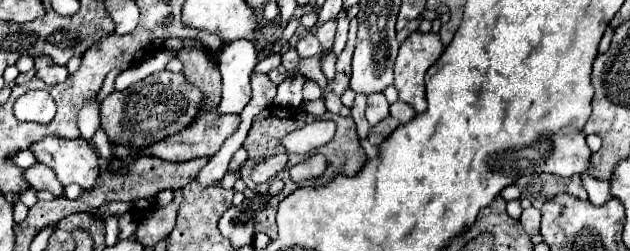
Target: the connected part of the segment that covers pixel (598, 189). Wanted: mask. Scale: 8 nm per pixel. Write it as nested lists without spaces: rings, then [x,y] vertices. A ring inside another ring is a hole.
[[[584,174],[584,188],[588,192],[588,200],[594,204],[594,206],[600,206],[604,202],[608,202],[612,198],[610,194],[610,182],[604,182],[604,180],[596,180],[596,178],[588,178]]]

